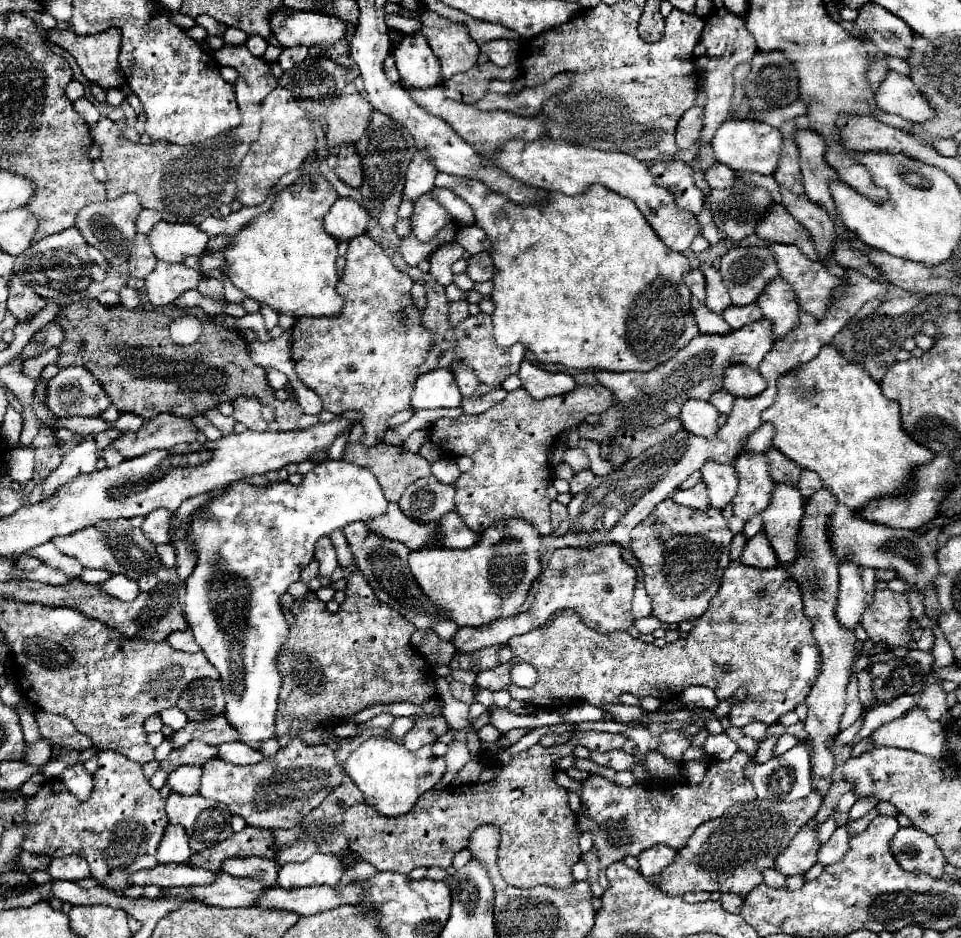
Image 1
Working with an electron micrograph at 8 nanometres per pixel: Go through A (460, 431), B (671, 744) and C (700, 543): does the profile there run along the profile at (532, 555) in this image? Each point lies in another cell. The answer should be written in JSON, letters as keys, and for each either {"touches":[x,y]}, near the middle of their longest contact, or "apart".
{"A":{"touches":[515,517]},"B":"apart","C":"apart"}

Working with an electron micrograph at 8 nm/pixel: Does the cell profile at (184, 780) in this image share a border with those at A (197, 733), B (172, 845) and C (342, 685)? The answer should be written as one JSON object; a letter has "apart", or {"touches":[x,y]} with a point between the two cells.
{"A":"apart","B":"apart","C":"apart"}

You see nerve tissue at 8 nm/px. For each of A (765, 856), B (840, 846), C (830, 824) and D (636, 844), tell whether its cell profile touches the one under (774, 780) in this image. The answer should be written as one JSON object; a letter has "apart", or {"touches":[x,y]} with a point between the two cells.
{"A":{"touches":[784,800]},"B":"apart","C":"apart","D":{"touches":[749,779]}}

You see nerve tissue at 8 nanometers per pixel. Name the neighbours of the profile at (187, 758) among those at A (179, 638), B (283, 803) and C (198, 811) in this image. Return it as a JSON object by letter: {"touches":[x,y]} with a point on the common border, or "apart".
{"A":"apart","B":{"touches":[209,759]},"C":"apart"}

